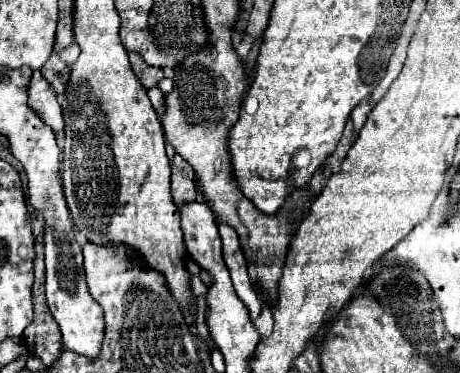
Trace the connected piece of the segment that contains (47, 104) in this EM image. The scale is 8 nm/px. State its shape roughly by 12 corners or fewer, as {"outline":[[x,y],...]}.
{"outline":[[40,71],[28,83],[28,107],[64,135],[64,115]]}

